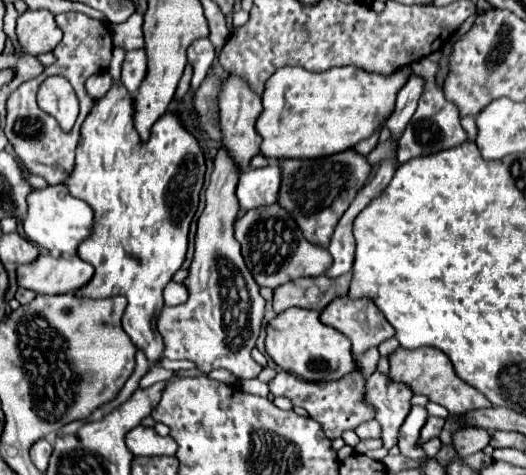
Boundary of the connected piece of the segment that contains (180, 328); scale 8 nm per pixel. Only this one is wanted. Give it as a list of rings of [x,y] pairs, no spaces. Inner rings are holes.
[[[217,152],[215,156],[215,166],[211,172],[211,182],[205,192],[207,204],[203,214],[199,216],[197,222],[197,236],[195,236],[195,256],[189,266],[189,278],[185,280],[185,286],[189,288],[189,298],[181,306],[173,308],[163,308],[157,320],[157,330],[163,336],[165,342],[165,358],[169,360],[191,360],[195,366],[203,372],[209,374],[215,368],[225,368],[233,372],[237,378],[257,378],[259,372],[263,370],[253,358],[251,350],[255,346],[255,340],[259,336],[263,312],[265,312],[265,300],[259,294],[259,286],[253,280],[251,272],[247,270],[243,256],[241,256],[241,246],[237,244],[233,236],[233,224],[237,220],[239,204],[235,196],[235,188],[239,182],[239,170],[233,164],[233,160],[225,152]]]

